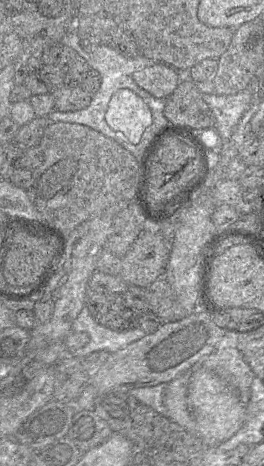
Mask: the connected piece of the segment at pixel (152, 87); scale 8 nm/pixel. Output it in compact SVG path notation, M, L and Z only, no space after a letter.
M165 63L146 66L133 73L136 84L156 98L168 98L181 82L180 76Z

